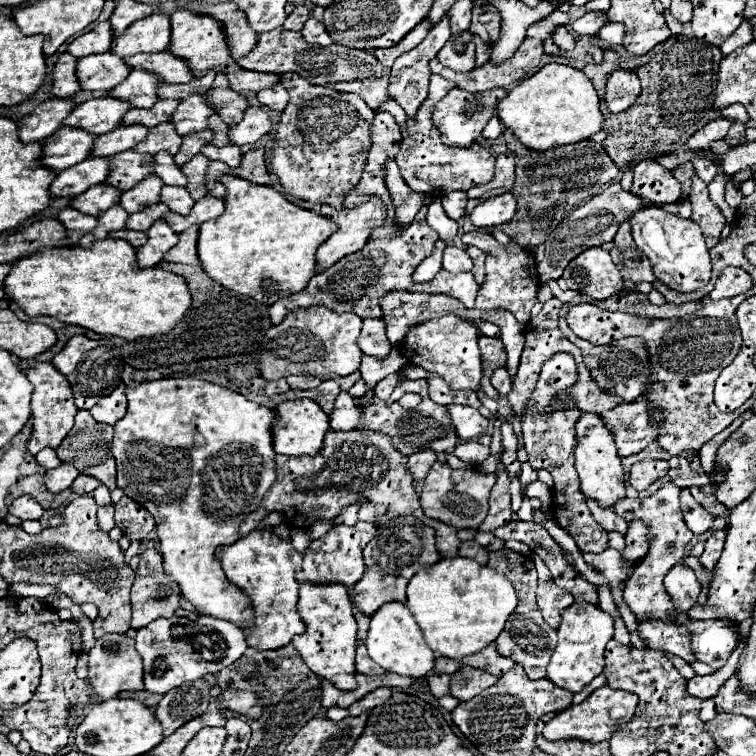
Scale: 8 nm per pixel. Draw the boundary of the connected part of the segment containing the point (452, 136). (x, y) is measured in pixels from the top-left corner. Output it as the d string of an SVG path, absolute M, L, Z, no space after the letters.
M453 88L439 104L435 104L431 120L435 124L435 128L441 132L441 140L447 146L471 146L473 142L479 140L485 124L491 120L497 102L505 96L507 92L503 88L493 88L481 94L469 94L467 90L461 88Z

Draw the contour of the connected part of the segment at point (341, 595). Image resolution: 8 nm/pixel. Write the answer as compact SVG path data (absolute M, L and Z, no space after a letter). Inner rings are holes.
M301 584L297 612L305 622L307 630L301 636L293 638L295 648L299 650L305 664L319 676L339 690L355 690L355 642L357 642L357 622L353 616L353 604L349 592L341 584Z

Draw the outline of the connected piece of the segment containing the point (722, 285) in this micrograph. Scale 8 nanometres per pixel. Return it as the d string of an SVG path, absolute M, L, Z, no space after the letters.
M727 268L719 276L719 280L717 280L715 288L709 292L709 296L713 300L733 298L733 296L739 296L739 294L747 292L751 286L753 286L753 280L751 280L751 276L745 270L741 270L741 268Z

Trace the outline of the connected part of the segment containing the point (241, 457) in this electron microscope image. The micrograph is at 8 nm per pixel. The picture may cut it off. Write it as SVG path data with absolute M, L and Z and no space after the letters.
M161 378L161 380L153 380L153 382L143 382L137 388L127 388L125 392L127 392L129 408L127 408L127 414L113 426L115 436L113 436L113 446L111 446L111 452L117 460L117 486L131 500L135 500L143 508L147 508L151 512L151 516L155 518L155 524L157 524L155 530L159 534L161 556L163 556L163 562L165 562L165 574L169 574L177 580L183 598L187 598L191 604L195 604L199 614L207 614L207 616L213 616L213 618L223 618L223 620L229 620L237 626L251 624L253 622L253 612L251 612L249 598L239 588L231 586L231 582L225 578L215 552L217 552L219 546L229 546L229 544L239 540L239 524L245 520L245 516L249 512L253 512L261 504L265 492L275 482L275 452L273 452L273 438L271 438L271 420L275 418L273 410L247 400L239 392L233 392L233 390L223 388L223 386L217 386L217 384L211 384L211 382L205 382L205 380L197 380L197 378Z

